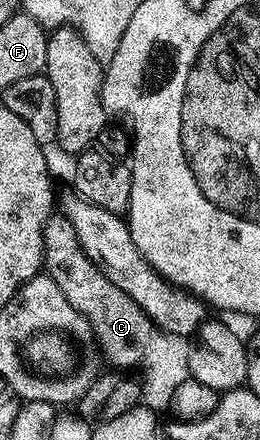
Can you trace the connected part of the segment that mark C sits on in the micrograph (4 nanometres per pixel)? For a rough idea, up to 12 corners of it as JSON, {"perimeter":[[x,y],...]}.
{"perimeter":[[63,215],[45,224],[44,272],[129,371],[155,331]]}

